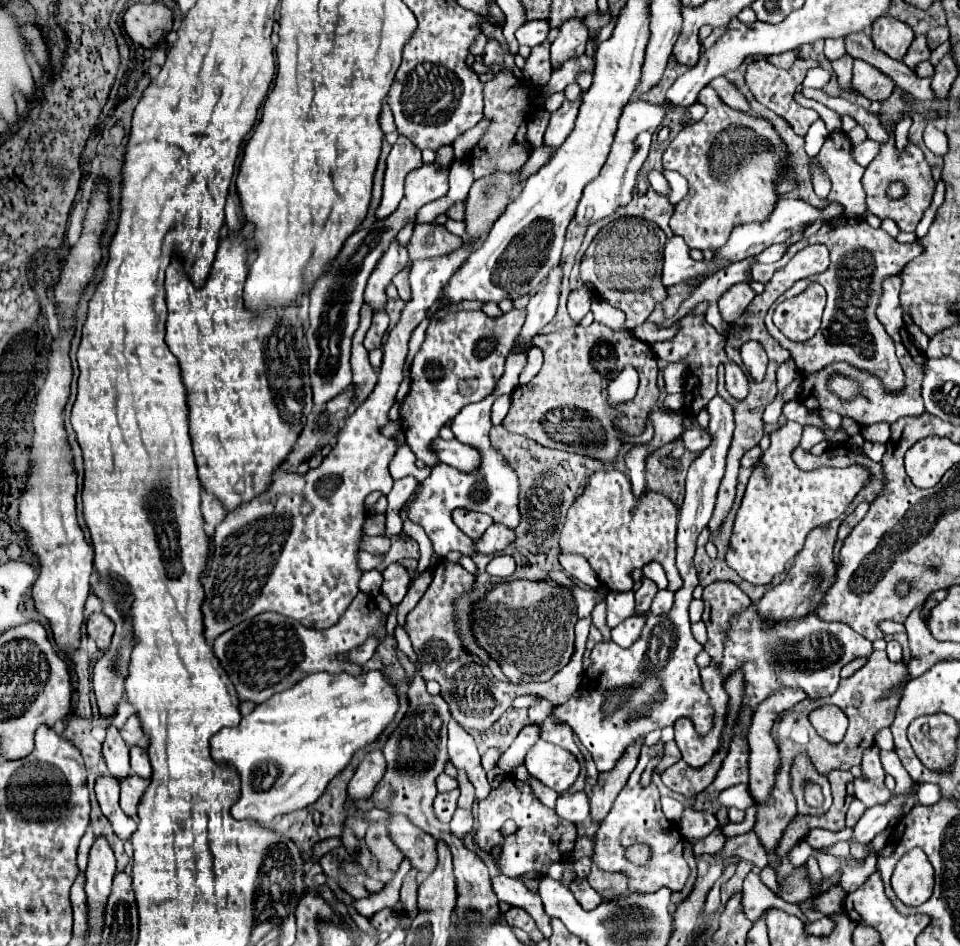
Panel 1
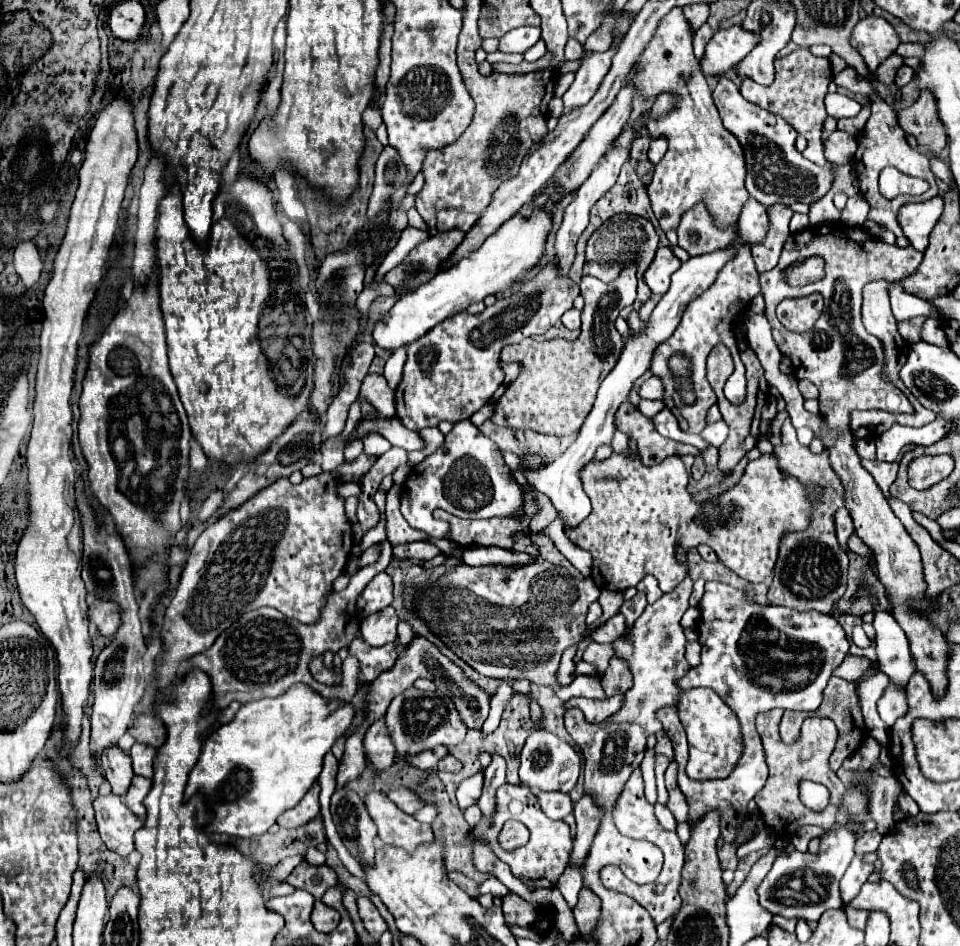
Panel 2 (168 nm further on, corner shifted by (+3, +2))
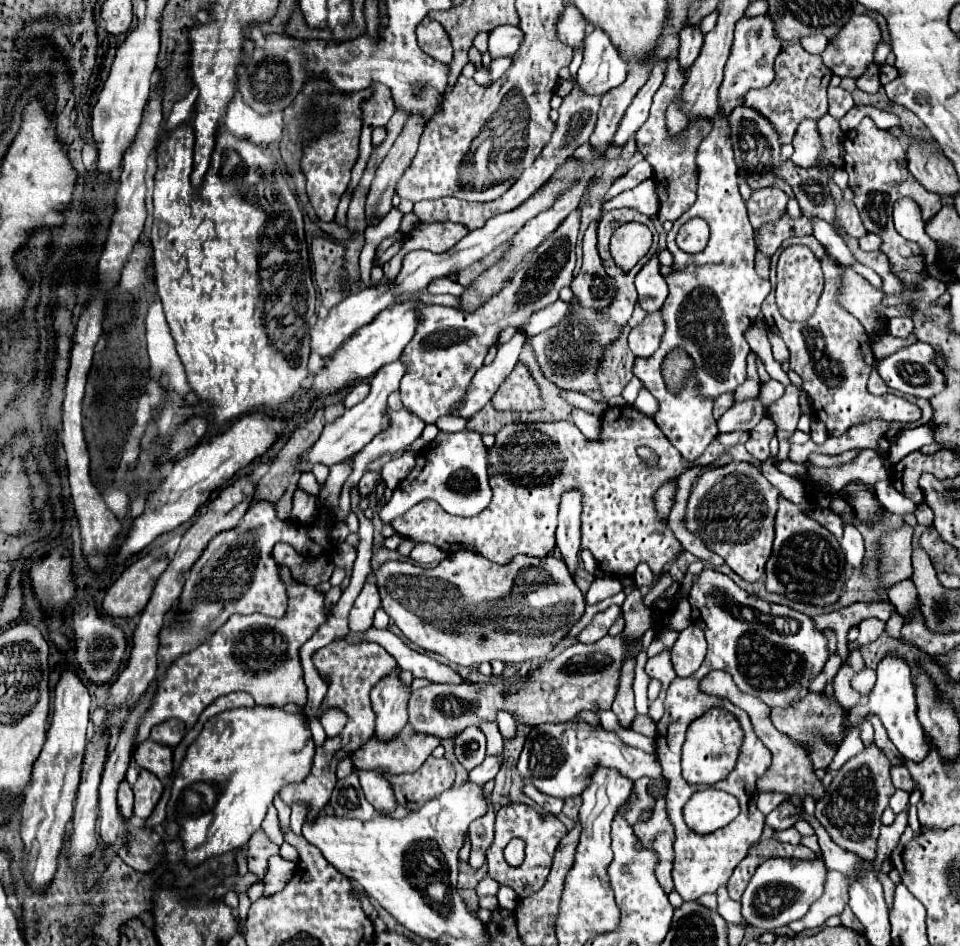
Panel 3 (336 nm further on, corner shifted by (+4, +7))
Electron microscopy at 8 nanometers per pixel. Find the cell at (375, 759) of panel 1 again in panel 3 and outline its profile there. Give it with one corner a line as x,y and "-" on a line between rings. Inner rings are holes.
400,667
374,685
370,699
376,713
376,735
384,741
394,739
408,723
410,693
412,687
400,679

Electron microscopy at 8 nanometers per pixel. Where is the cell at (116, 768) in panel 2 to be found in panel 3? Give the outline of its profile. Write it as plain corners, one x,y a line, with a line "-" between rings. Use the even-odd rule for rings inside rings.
122,781
122,789
118,791
118,809
120,809
120,815
124,819
132,817
132,803
134,803
132,789
130,789
128,781

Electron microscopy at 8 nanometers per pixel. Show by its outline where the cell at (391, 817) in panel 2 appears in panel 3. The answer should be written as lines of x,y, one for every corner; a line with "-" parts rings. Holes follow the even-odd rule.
358,771
358,779
366,799
374,805
376,811
388,813
396,807
390,783
384,777
380,777
376,771

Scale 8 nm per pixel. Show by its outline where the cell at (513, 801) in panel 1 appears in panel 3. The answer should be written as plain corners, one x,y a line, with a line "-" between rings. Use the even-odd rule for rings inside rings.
508,805
508,807
502,807
498,813
496,813
496,833
494,833
494,841
490,845
490,849
486,851
486,863
488,863
488,877
492,877
494,881
498,881
500,885
508,885
516,891
518,897
528,897
532,895
534,891
538,891
544,883
546,883
546,877
550,873
550,865
552,865
552,857
554,857
554,851
560,843
560,839
568,833
568,829
564,827
562,821
558,821
554,815
550,817
540,817
534,809
526,807
526,805
-
512,837
520,837
526,841
526,859
520,867
510,867
506,861
504,861
504,847
508,845
508,841

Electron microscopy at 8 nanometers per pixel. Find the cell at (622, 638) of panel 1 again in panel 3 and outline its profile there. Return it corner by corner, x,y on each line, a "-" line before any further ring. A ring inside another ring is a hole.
612,605
612,607
608,607
606,611
596,613
594,619
586,625
586,629
576,635
576,639
578,639
580,643
596,643
598,639
602,639
602,637
608,633
608,629
610,629
610,625
616,621
618,613
620,613
620,607
618,607
618,605

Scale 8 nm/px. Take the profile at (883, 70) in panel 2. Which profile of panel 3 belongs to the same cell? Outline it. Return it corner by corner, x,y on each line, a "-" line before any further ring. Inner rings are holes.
870,63
870,65
866,67
866,71
862,73
862,77
856,79
856,87
862,89
864,93
876,93
876,91
882,87
880,81
878,81
878,65

